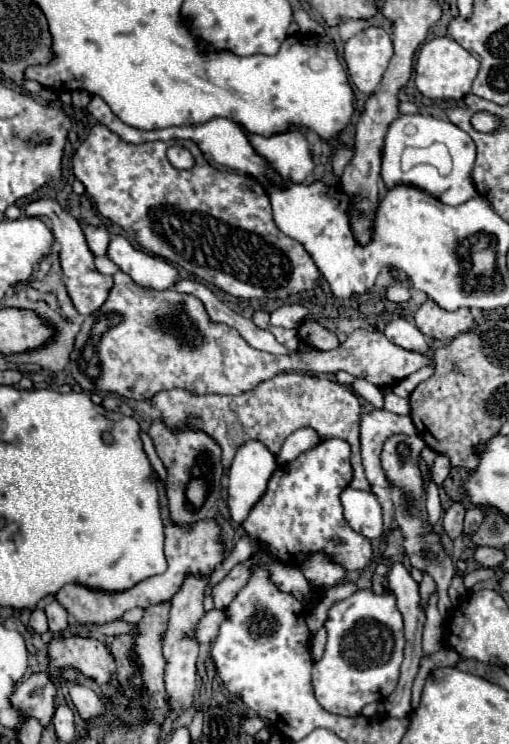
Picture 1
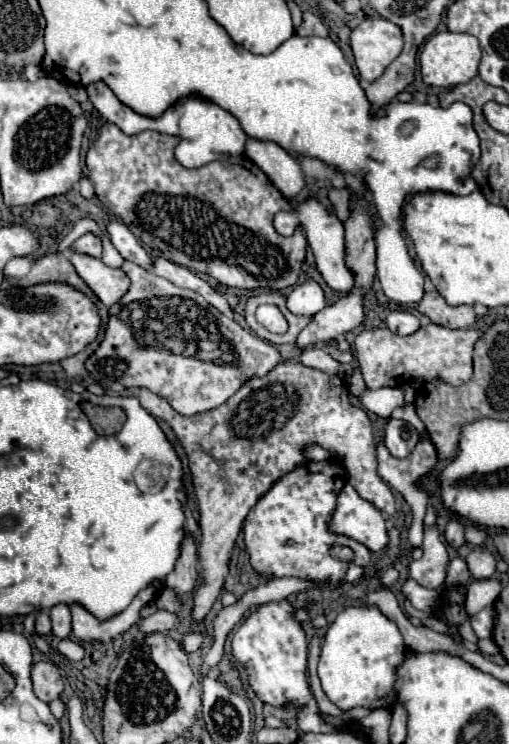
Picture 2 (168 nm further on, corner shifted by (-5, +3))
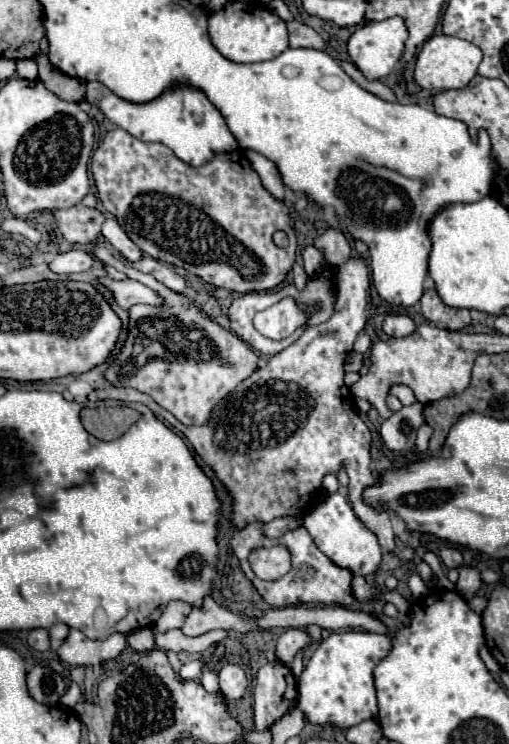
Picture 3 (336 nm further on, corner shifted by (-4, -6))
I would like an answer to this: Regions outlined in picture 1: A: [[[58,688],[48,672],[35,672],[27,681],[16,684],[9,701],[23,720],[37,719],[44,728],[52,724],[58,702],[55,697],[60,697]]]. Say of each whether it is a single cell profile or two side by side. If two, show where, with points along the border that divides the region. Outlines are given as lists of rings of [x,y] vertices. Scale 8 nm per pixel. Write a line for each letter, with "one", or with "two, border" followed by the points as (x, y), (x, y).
A: one

